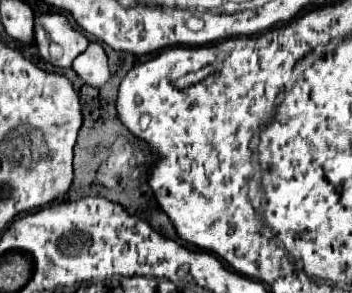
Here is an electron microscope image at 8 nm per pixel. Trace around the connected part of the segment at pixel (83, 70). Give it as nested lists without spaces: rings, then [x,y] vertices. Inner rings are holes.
[[[92,42],[86,52],[82,52],[74,64],[74,72],[92,88],[100,88],[110,80],[110,68],[108,68],[108,58],[106,52],[100,44]]]

